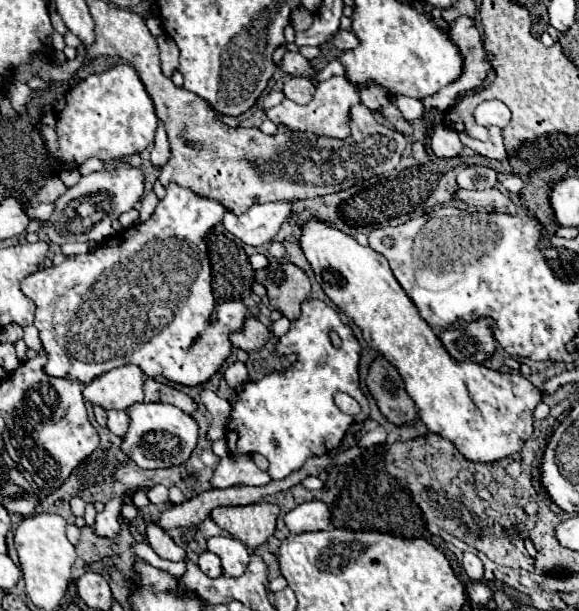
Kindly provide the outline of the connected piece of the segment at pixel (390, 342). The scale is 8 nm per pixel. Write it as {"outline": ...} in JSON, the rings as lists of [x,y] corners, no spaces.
{"outline":[[[313,217],[301,225],[299,245],[325,295],[363,331],[365,341],[373,349],[381,351],[397,367],[405,381],[407,393],[417,405],[417,415],[429,433],[451,441],[467,461],[475,463],[497,463],[523,447],[523,443],[533,435],[533,411],[541,401],[539,389],[533,387],[527,377],[521,373],[499,373],[479,363],[459,363],[451,359],[439,343],[437,335],[419,317],[415,305],[399,287],[387,259],[371,247],[359,245],[347,233]]]}

